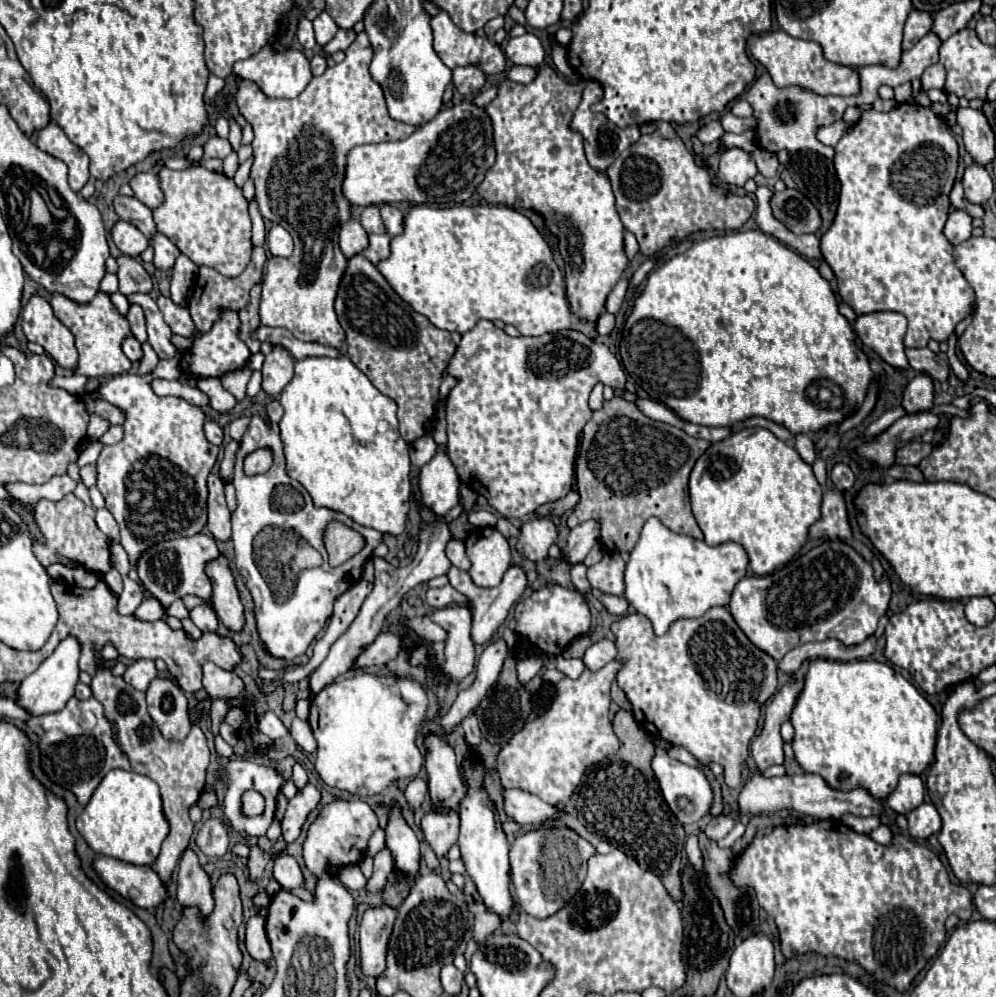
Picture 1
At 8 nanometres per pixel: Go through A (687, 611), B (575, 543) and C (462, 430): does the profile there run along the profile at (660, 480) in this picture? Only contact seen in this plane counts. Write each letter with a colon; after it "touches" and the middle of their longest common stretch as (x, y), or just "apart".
A: touches (663, 526)
B: touches (590, 520)
C: touches (578, 449)

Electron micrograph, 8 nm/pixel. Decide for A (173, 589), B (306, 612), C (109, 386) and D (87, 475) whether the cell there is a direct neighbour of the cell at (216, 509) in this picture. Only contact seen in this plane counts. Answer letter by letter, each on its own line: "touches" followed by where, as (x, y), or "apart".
A: touches (211, 536)
B: touches (230, 525)
C: touches (206, 500)
D: apart

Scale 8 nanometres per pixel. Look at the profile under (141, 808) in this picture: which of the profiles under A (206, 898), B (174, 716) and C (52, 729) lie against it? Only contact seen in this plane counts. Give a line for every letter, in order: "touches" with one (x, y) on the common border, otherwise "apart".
A: apart
B: apart
C: touches (103, 778)

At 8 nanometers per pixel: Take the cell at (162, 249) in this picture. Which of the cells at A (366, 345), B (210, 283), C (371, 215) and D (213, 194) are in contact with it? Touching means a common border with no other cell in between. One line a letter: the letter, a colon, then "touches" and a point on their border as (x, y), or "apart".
A: apart
B: apart
C: apart
D: touches (171, 241)

